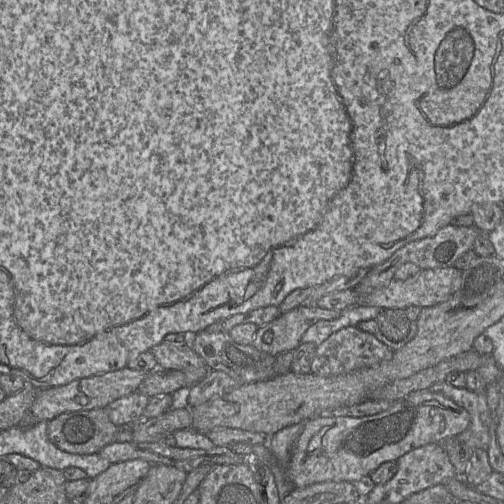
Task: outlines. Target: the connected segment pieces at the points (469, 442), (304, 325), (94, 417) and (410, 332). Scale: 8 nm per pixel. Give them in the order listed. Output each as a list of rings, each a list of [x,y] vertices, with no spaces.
[[[447,382],[434,384],[429,390],[443,394],[469,412],[470,425],[456,438],[471,451],[476,448],[487,450],[490,442],[490,429],[495,427],[495,422],[486,395],[467,388],[457,388]]]
[[[303,305],[284,314],[272,322],[259,326],[252,342],[257,350],[276,356],[295,350],[307,329],[319,320],[333,320],[342,311]]]
[[[104,408],[63,413],[47,422],[47,436],[51,443],[72,454],[98,454],[105,446],[116,441],[116,431],[117,426],[111,422]]]
[[[383,308],[374,320],[377,323],[378,331],[385,337],[385,345],[393,351],[406,345],[417,332],[418,319],[410,318],[404,309]]]

